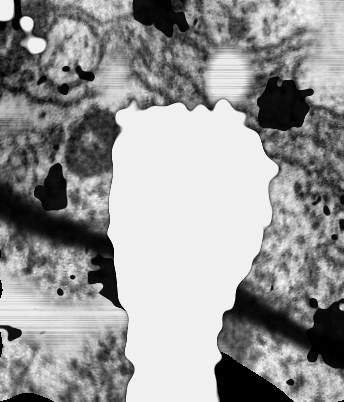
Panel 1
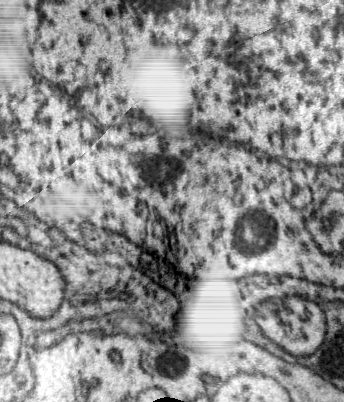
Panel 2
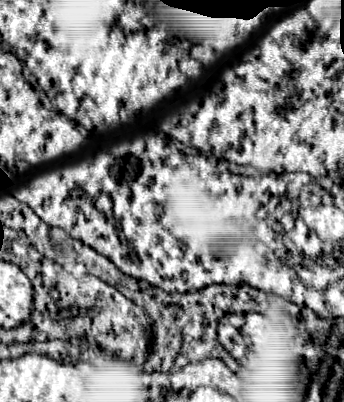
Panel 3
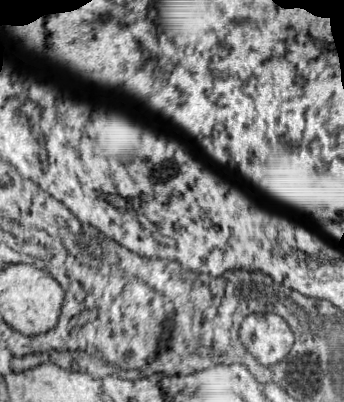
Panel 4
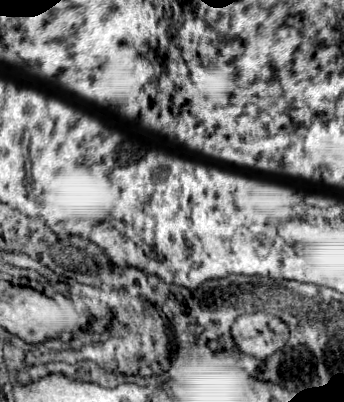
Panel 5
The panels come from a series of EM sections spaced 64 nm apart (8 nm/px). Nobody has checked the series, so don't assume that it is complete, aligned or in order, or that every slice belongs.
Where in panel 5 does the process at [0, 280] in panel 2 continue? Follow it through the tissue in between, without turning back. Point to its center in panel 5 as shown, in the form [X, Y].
[22, 310]

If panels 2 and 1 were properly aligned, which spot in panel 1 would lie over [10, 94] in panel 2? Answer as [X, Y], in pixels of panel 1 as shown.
[321, 277]

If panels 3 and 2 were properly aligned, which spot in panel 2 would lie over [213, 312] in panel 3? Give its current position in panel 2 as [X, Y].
[249, 302]

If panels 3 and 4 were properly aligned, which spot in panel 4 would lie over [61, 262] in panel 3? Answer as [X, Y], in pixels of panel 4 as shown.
[89, 258]

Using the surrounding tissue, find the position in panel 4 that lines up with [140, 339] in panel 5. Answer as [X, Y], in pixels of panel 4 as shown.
[131, 336]

